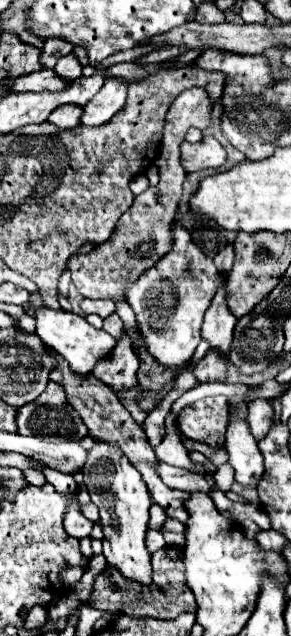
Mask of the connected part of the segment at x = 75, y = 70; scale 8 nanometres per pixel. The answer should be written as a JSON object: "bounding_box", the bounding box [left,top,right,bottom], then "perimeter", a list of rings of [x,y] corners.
{"bounding_box":[53,54,81,80],"perimeter":[[[69,54],[69,56],[63,56],[59,62],[57,62],[57,66],[53,68],[53,72],[59,76],[59,78],[63,78],[63,80],[75,80],[77,76],[81,76],[81,64],[79,64],[79,60],[73,56],[73,54]]]}

